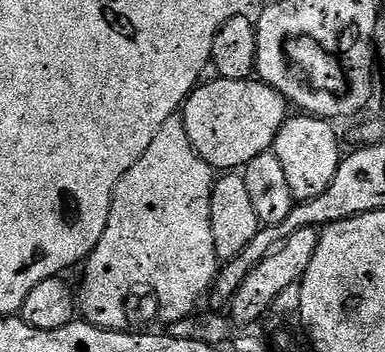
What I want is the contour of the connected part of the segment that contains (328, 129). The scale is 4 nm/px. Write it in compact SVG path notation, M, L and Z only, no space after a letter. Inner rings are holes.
M309 115L294 116L276 135L272 151L284 167L284 175L288 179L288 187L292 187L295 202L299 202L316 199L316 195L324 195L324 191L328 191L328 183L336 179L344 149L338 146L338 133L334 130L333 120Z

